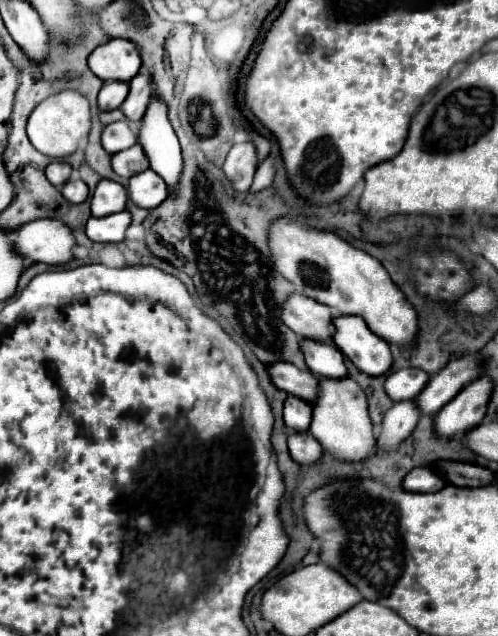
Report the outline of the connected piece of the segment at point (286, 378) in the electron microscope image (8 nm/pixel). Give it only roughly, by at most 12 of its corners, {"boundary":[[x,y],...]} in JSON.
{"boundary":[[271,364],[277,388],[315,404],[319,378],[293,364]]}

